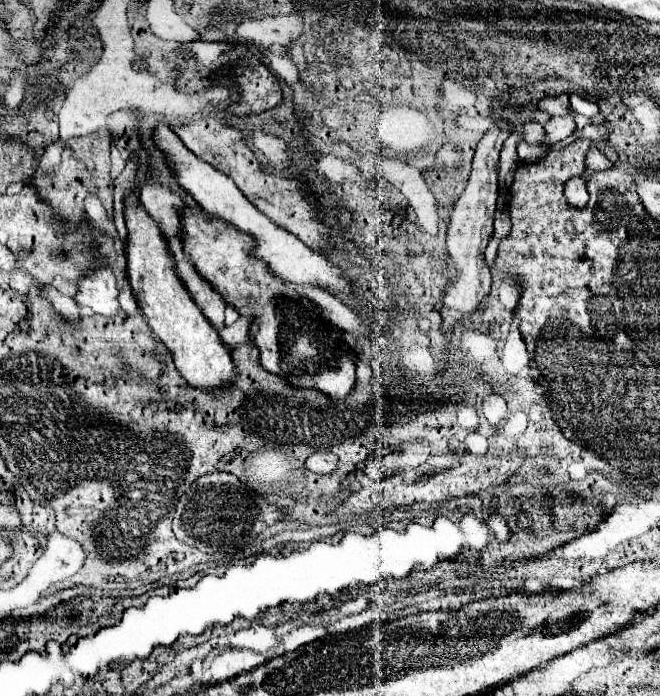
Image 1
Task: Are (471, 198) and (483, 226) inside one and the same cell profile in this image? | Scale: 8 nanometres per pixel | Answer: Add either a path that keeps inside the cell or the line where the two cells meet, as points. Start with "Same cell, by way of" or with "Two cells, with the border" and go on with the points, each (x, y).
Same cell, by way of (473, 212)

